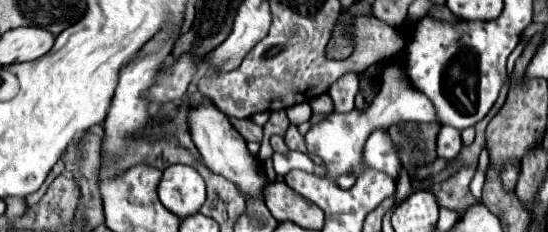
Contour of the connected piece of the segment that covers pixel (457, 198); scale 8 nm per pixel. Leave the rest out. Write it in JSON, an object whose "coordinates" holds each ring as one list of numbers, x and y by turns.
{"coordinates":[[465,168,463,172,459,172,459,176,455,176,455,182,447,182,443,184,445,188,441,188,439,184,431,186,431,192,435,194,439,206,445,206,449,210,457,210,459,214,463,214,463,210,467,210,469,206,473,206,477,200,473,200,473,196,467,196,469,190,469,180,471,174,469,170,473,168]]}

